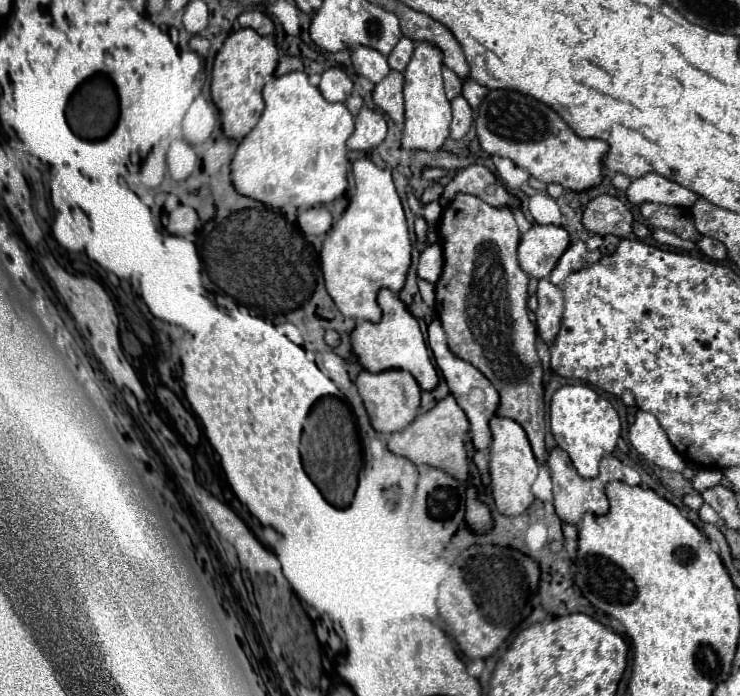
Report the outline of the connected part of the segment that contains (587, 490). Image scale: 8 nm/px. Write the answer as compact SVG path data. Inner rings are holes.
M553 449L549 453L549 471L551 471L551 481L553 481L553 505L555 505L555 513L559 515L559 519L565 525L579 525L585 513L593 513L593 515L605 515L609 511L609 503L607 503L607 495L605 495L605 485L611 479L623 479L621 473L621 461L615 459L613 455L605 455L601 461L601 473L593 479L583 479L577 475L575 467L571 465L571 459L567 459L567 453L563 449Z

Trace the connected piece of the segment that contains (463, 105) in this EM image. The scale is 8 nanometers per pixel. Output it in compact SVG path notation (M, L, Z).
M461 95L451 101L451 107L453 107L453 121L451 121L449 137L451 139L461 139L471 129L473 111L471 111L469 103L465 101L465 97L461 97Z

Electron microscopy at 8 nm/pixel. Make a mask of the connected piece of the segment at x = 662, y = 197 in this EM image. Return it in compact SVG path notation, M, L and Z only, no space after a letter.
M647 173L631 181L627 189L627 199L633 205L651 201L651 203L663 203L663 205L675 205L675 207L691 207L697 195L671 179L665 179L655 173Z

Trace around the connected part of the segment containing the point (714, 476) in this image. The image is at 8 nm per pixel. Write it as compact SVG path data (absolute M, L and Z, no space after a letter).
M705 469L705 471L699 471L699 477L693 477L693 479L691 479L691 483L693 483L693 487L695 487L697 491L701 491L701 493L703 493L705 489L719 485L719 483L721 483L721 477L723 477L723 473L721 473L721 471Z

